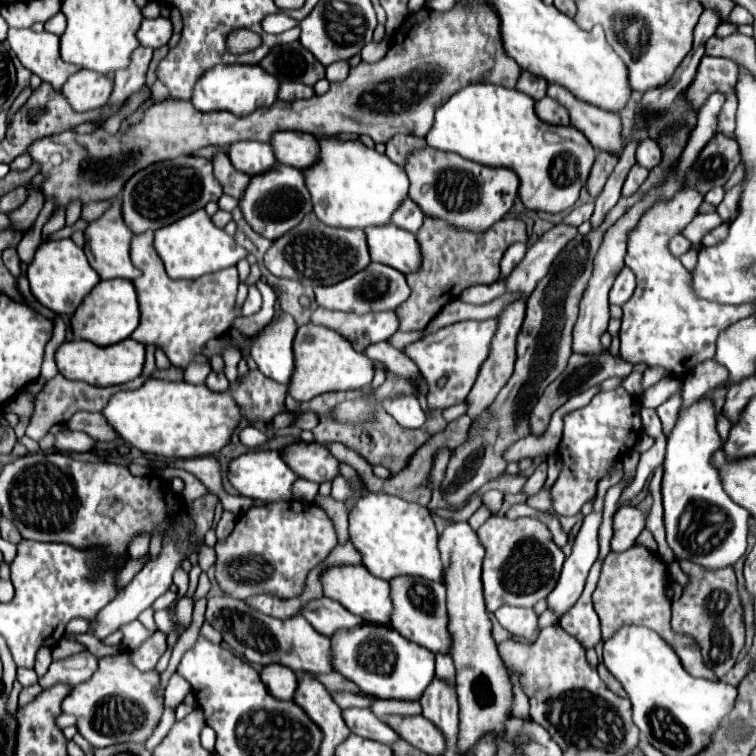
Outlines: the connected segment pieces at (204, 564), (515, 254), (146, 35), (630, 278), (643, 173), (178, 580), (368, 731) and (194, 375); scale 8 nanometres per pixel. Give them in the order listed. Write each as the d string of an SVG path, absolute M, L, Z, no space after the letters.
M207 546L199 548L199 566L203 568L203 572L207 572L215 564L215 560L217 560L217 556L215 556L213 548L207 548Z
M523 242L511 244L511 246L507 248L507 252L505 252L503 260L501 260L501 276L507 276L507 274L509 274L509 272L523 260L525 250L527 250L527 246L525 246Z
M143 18L141 20L141 26L137 30L137 40L141 46L149 46L149 48L161 48L169 42L173 34L173 26L171 26L171 20L167 18L155 18L155 20L149 20L149 18Z
M623 268L619 272L619 276L615 278L615 284L613 284L611 292L609 292L609 304L623 306L631 298L633 290L635 290L635 276L633 276L633 272L629 268Z
M635 164L635 166L631 168L631 172L627 174L627 180L625 180L625 184L623 184L623 194L625 194L625 196L635 194L637 188L645 182L647 176L649 176L649 170L647 170L647 168L641 168L641 166Z
M179 568L175 574L173 574L173 584L179 588L181 592L181 598L187 594L187 586L189 586L189 576L187 572L183 572L183 568Z
M361 708L343 710L343 720L351 728L351 732L361 736L361 738L375 740L375 742L389 744L389 746L399 740L395 730L391 730L387 724L383 724L369 708L365 708L365 710L361 710Z
M197 356L185 369L185 381L191 384L202 384L211 372L211 363L208 357Z

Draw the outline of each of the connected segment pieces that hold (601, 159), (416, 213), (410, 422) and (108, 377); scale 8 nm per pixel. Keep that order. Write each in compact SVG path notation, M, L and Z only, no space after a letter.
M597 150L595 164L593 164L591 174L589 174L589 180L587 180L587 190L589 190L589 194L591 194L593 198L601 192L605 180L607 180L609 174L613 172L615 164L617 164L617 156L615 156L615 154L611 154L611 152L603 152L603 150Z
M409 198L393 214L393 224L399 226L399 228L403 228L403 230L409 230L411 234L419 232L423 220L425 220L425 216L423 216L421 208L417 208L417 204L413 200L409 200Z
M405 396L393 402L385 402L383 408L403 426L403 428L421 428L425 424L425 412L413 396Z
M133 338L121 340L111 346L97 346L89 340L71 340L63 342L59 350L55 352L55 362L59 372L69 380L81 380L95 386L113 386L113 384L125 384L129 380L135 380L143 372L145 364L145 346Z

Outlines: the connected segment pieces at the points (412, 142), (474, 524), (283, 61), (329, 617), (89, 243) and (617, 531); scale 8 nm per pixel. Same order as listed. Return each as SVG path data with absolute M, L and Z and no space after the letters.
M397 134L397 136L393 136L389 142L387 142L387 156L395 162L395 164L399 164L399 166L403 166L405 164L405 156L411 152L411 150L415 150L415 148L423 148L427 142L423 140L423 138L417 138L417 136L409 136L409 134Z
M481 506L481 508L479 508L479 510L477 510L477 512L475 512L475 514L469 518L471 528L473 528L473 530L477 530L477 528L479 528L479 526L481 526L481 524L483 524L483 522L489 518L489 516L491 516L489 506Z
M299 40L273 46L259 66L281 82L289 80L313 86L317 80L325 78L325 66L309 50L301 48Z
M331 598L313 600L313 604L309 602L301 610L301 614L323 636L333 636L333 632L337 632L341 628L355 628L363 622L359 616L353 616L347 608L343 608L339 602L335 602Z
M115 202L99 220L91 222L85 230L86 243L84 252L89 263L95 272L103 278L127 278L127 280L135 280L141 276L141 270L133 266L131 262L131 240L133 240L133 232L125 226L123 216L121 216L121 202Z
M623 506L617 510L613 518L613 540L611 540L611 550L623 552L629 546L635 544L637 536L645 528L647 522L647 512L641 512L635 506Z

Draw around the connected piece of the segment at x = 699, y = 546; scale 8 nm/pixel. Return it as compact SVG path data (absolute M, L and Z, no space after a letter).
M699 400L685 412L681 412L675 428L667 438L667 454L663 464L663 508L665 508L665 530L667 542L675 552L675 558L689 558L707 568L721 568L735 564L747 550L747 520L749 512L735 504L721 484L719 468L713 464L713 456L721 450L723 440L715 430L715 410L709 400Z

